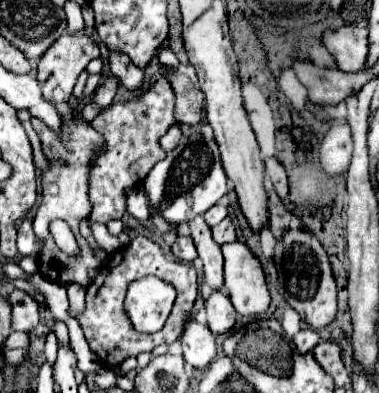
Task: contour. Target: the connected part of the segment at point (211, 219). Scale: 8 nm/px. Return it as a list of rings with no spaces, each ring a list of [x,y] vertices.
[[[225,202],[215,204],[211,210],[207,210],[207,212],[203,214],[203,218],[205,218],[205,222],[207,222],[209,226],[219,224],[219,222],[221,222],[225,216],[227,216],[227,204],[225,204]]]

